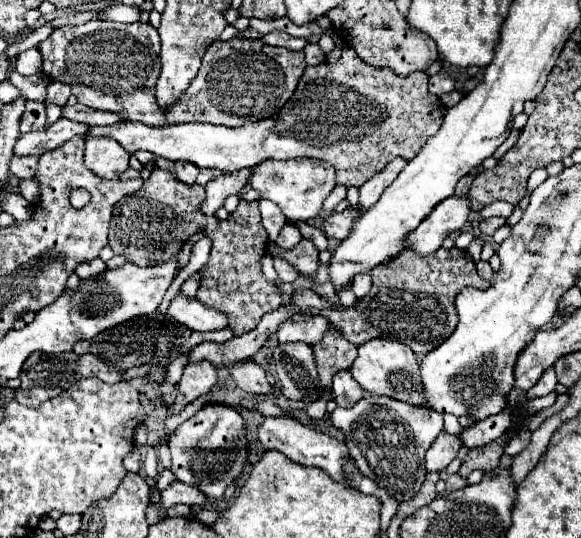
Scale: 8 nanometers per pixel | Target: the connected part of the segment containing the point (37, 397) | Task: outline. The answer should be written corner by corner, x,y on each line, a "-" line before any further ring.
74,351
70,353
60,353
60,355
42,355
42,353
34,353
26,359
22,371
20,371
20,381
22,385
16,389
16,401
28,407
38,407
40,403
60,395
64,389
68,389
70,385
74,385
76,381
90,377
90,375
98,375
98,379
106,381
106,383
120,383
124,381
124,369
116,369
110,367
106,363
102,363
98,357
86,353
86,355
76,355

